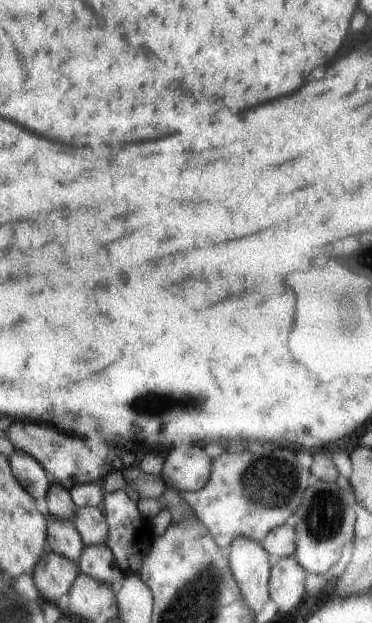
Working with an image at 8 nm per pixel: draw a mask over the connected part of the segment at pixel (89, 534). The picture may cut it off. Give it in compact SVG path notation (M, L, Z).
M82 507L72 521L86 547L110 547L110 523L102 507Z

